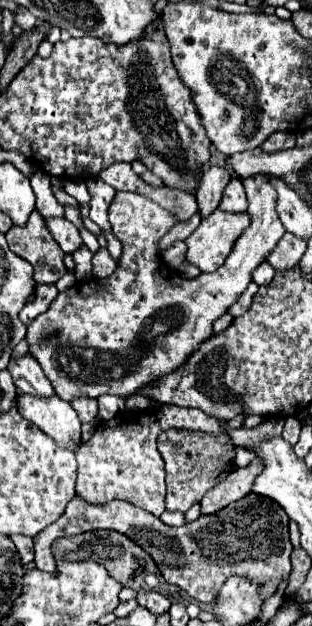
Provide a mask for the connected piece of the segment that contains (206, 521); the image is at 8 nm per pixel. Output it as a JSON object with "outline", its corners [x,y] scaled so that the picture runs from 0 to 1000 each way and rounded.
{"outline":[[[814,786],[750,805],[731,805],[705,818],[654,821],[635,831],[577,843],[532,840],[513,827],[397,799],[365,799],[353,805],[314,808],[276,805],[244,792],[237,799],[224,799],[199,827],[186,827],[173,837],[160,837],[160,843],[141,843],[122,856],[109,856],[109,895],[115,907],[173,914],[160,869],[179,859],[263,853],[314,843],[353,843],[417,856],[436,869],[468,875],[468,882],[481,882],[481,888],[506,901],[506,911],[519,914],[526,927],[577,936],[641,962],[679,965],[699,955],[712,933],[744,920],[776,920],[788,927],[821,930],[833,939],[833,952],[853,958],[891,946],[904,927],[929,917],[936,869],[923,853],[923,834],[929,827],[917,824],[910,812],[891,808],[891,802]]]}

